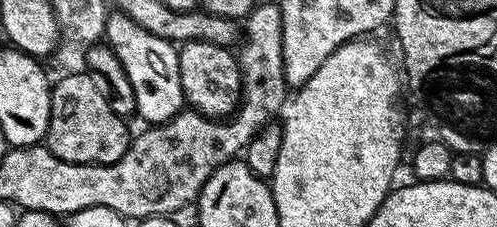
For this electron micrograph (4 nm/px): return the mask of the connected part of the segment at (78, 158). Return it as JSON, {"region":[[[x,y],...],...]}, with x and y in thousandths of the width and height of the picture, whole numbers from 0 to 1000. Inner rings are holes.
{"region":[[[143,322],[109,361],[91,634],[109,692],[141,727],[231,727],[252,683],[260,634],[258,537],[227,489],[217,414],[199,396],[201,361],[177,335]]]}

